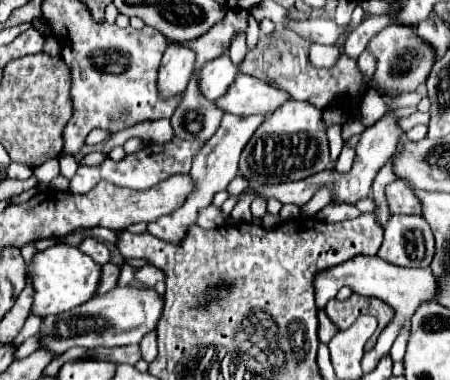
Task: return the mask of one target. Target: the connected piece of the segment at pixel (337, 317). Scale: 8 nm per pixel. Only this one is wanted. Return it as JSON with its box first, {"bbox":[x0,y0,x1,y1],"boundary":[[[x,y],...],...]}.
{"bbox":[324,294,394,350],"boundary":[[[352,294],[352,296],[350,296],[348,300],[344,300],[344,302],[334,298],[334,300],[330,300],[330,302],[326,304],[324,310],[326,310],[328,318],[330,318],[340,330],[350,328],[360,314],[370,314],[370,316],[374,316],[374,318],[378,320],[378,328],[376,328],[376,332],[370,336],[370,340],[366,342],[366,350],[372,350],[372,348],[374,348],[378,334],[380,334],[380,332],[384,330],[384,326],[394,318],[394,310],[392,310],[386,302],[382,302],[382,300],[378,300],[378,298],[358,296],[358,294]]]}

